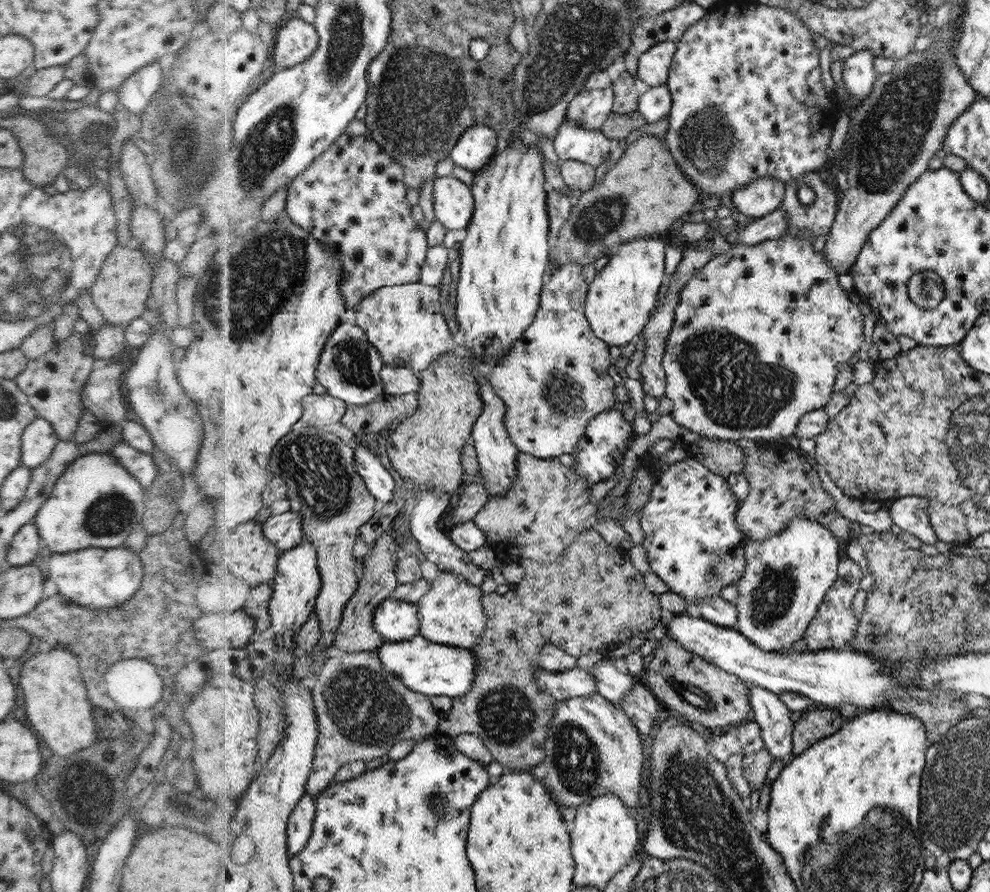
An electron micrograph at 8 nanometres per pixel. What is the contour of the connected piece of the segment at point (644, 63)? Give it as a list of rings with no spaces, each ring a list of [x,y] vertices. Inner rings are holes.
[[[666,40],[651,46],[644,51],[638,59],[637,78],[643,80],[648,86],[667,84],[670,76],[671,63],[674,60],[677,44]]]

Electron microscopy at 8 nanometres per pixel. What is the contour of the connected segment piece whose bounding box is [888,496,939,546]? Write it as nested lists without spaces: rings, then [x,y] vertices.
[[[907,496],[891,501],[891,505],[888,511],[894,525],[899,526],[902,531],[914,534],[929,546],[937,546],[939,540],[931,525],[927,498]]]

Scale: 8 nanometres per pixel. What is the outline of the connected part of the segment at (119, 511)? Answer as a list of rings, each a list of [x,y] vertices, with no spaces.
[[[110,452],[78,456],[60,475],[53,490],[33,522],[40,538],[58,554],[90,546],[120,547],[133,530],[142,527],[146,491]]]

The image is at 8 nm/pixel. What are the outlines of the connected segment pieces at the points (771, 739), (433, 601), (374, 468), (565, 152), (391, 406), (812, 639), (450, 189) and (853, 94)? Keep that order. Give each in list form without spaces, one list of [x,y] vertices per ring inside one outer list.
[[[752,684],[747,686],[750,706],[754,711],[752,720],[761,726],[764,748],[770,752],[773,761],[788,764],[792,760],[793,754],[791,736],[795,713],[774,692],[764,690],[760,686],[752,686]]]
[[[440,570],[432,579],[432,589],[418,603],[422,619],[420,634],[434,642],[473,649],[486,632],[487,614],[482,598],[483,592],[479,586],[468,583],[468,579],[458,577],[454,571]]]
[[[356,438],[349,440],[350,445],[356,449],[356,469],[368,479],[368,486],[375,494],[380,505],[392,502],[396,496],[396,480],[382,464],[382,460],[372,452],[368,446],[356,443]]]
[[[564,116],[553,146],[560,162],[578,160],[595,169],[608,160],[610,146],[615,141],[609,139],[600,129],[588,130]]]
[[[387,392],[378,396],[376,403],[367,406],[350,405],[348,414],[344,415],[344,424],[348,424],[356,434],[376,434],[376,432],[382,432],[386,430],[390,424],[392,426],[388,429],[389,432],[400,428],[402,424],[416,413],[418,406],[406,405],[402,399],[402,395],[395,394],[390,395]]]
[[[846,556],[844,562],[840,562],[839,580],[827,591],[819,612],[808,625],[807,632],[804,633],[803,639],[808,651],[850,648],[852,639],[856,635],[856,625],[860,625],[861,615],[856,614],[855,596],[859,592],[862,577],[862,570],[854,560]]]
[[[453,175],[438,177],[435,188],[437,219],[449,230],[467,230],[475,210],[468,184]]]
[[[860,50],[850,55],[844,62],[842,78],[846,90],[854,103],[866,98],[874,88],[878,73],[874,69],[872,50]]]

